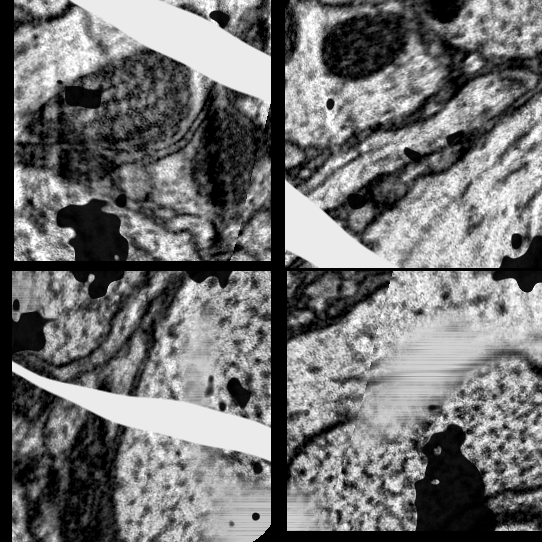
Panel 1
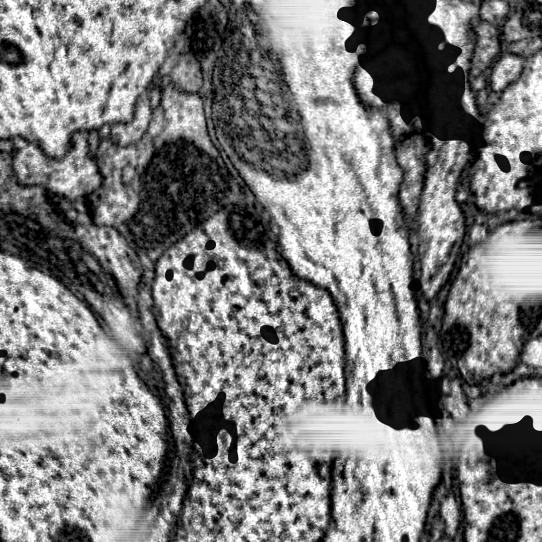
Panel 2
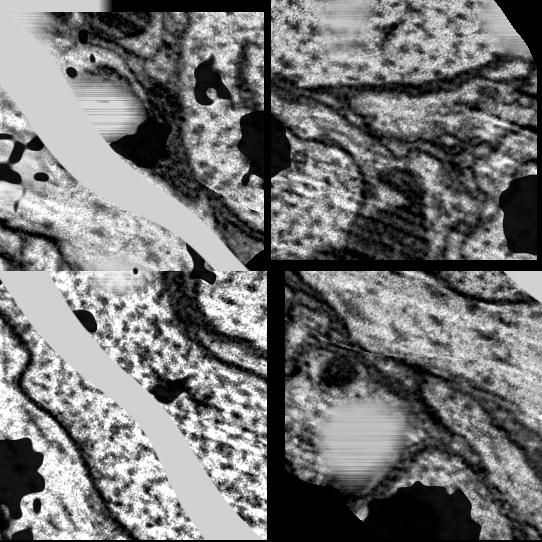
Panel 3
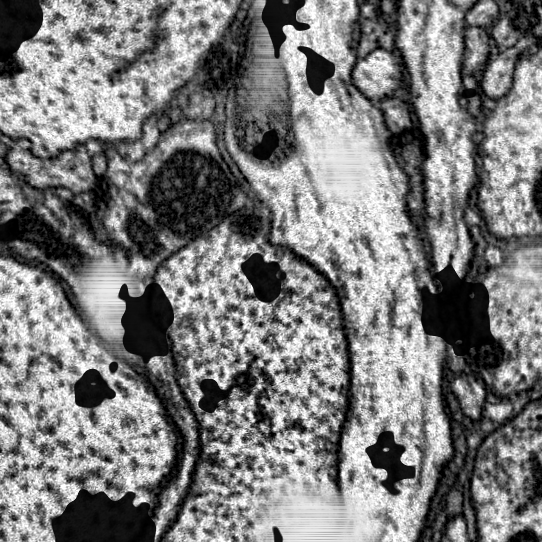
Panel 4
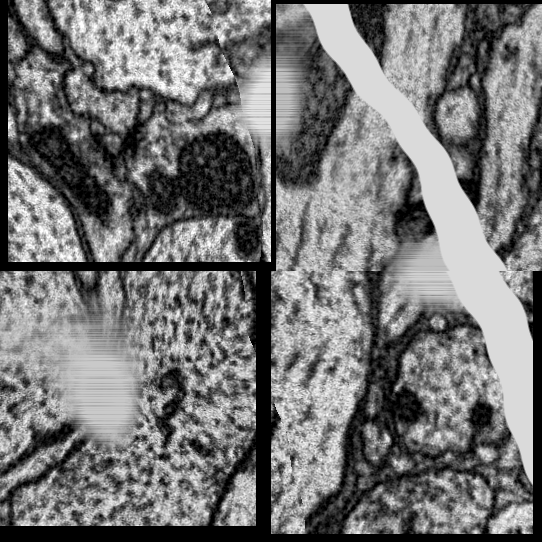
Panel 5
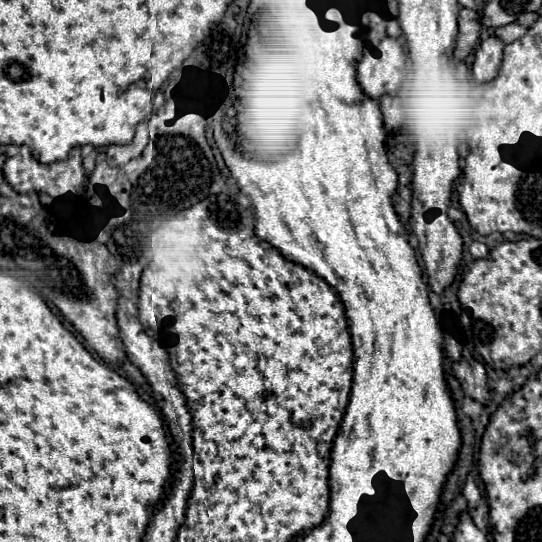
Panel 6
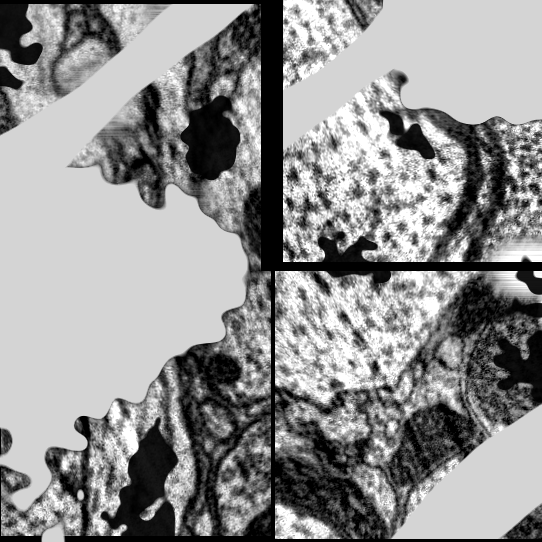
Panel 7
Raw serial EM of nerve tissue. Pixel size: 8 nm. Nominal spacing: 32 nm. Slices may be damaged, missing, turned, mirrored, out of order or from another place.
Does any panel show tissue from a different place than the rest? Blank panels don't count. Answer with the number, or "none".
none

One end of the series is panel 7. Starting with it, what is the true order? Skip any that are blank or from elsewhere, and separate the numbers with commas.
7, 2, 1, 6, 5, 4, 3

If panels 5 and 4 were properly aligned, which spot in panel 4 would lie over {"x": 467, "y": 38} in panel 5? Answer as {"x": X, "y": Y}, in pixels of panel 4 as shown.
{"x": 362, "y": 6}

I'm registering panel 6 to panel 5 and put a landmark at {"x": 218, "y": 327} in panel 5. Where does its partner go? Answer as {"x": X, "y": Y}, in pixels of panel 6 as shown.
{"x": 283, "y": 295}

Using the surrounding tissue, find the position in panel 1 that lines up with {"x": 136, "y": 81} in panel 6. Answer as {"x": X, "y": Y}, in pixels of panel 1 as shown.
{"x": 134, "y": 247}

